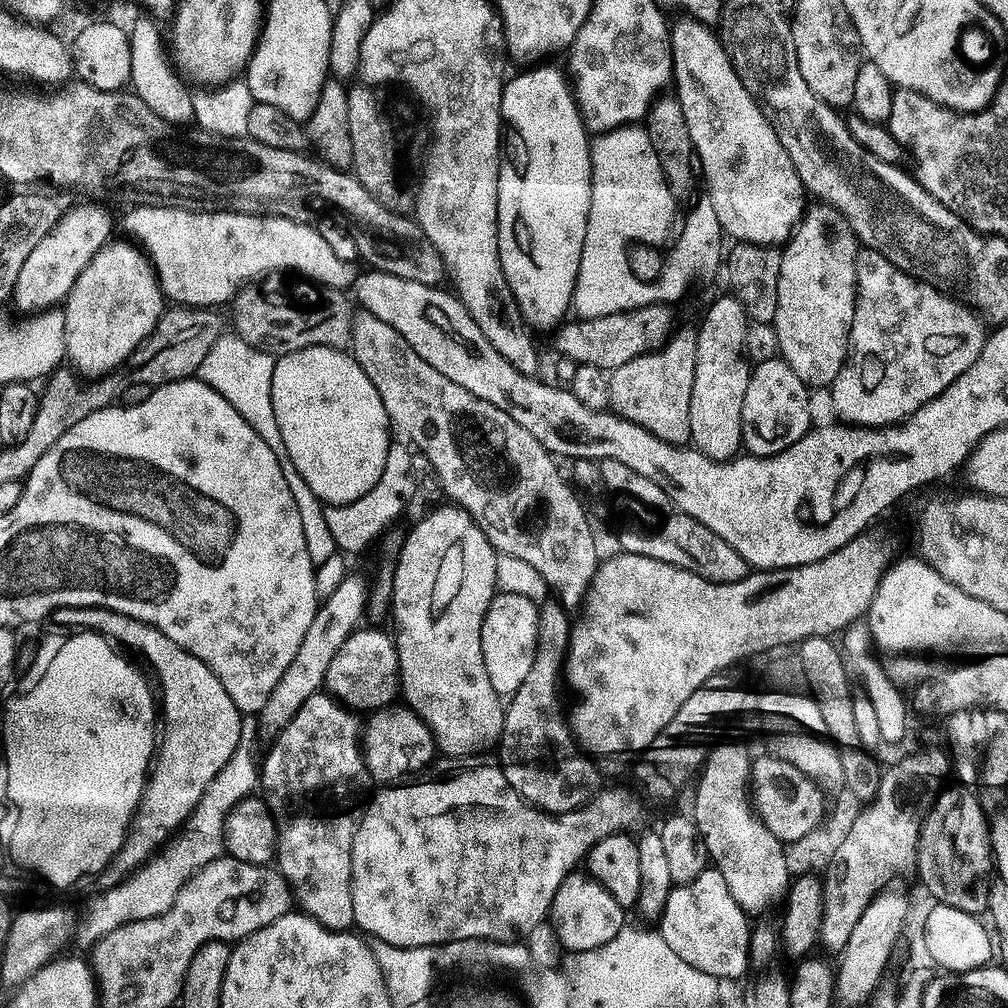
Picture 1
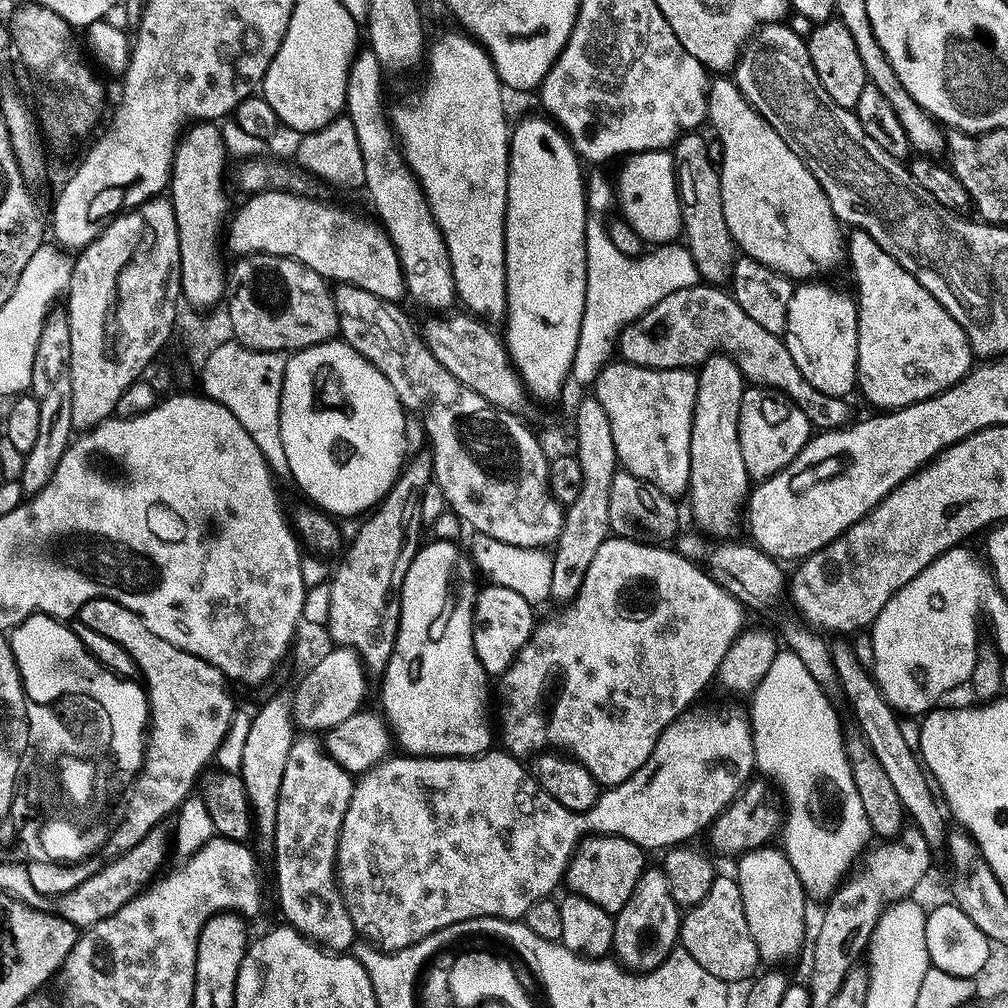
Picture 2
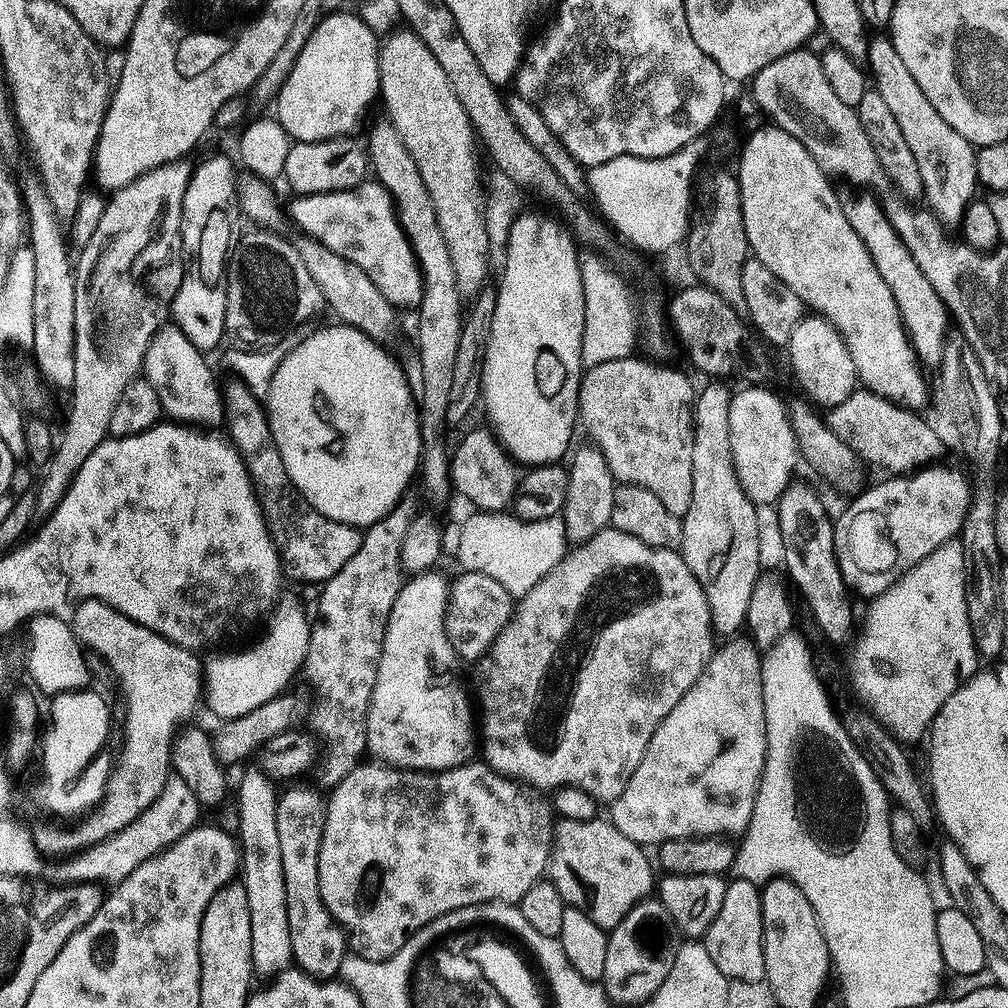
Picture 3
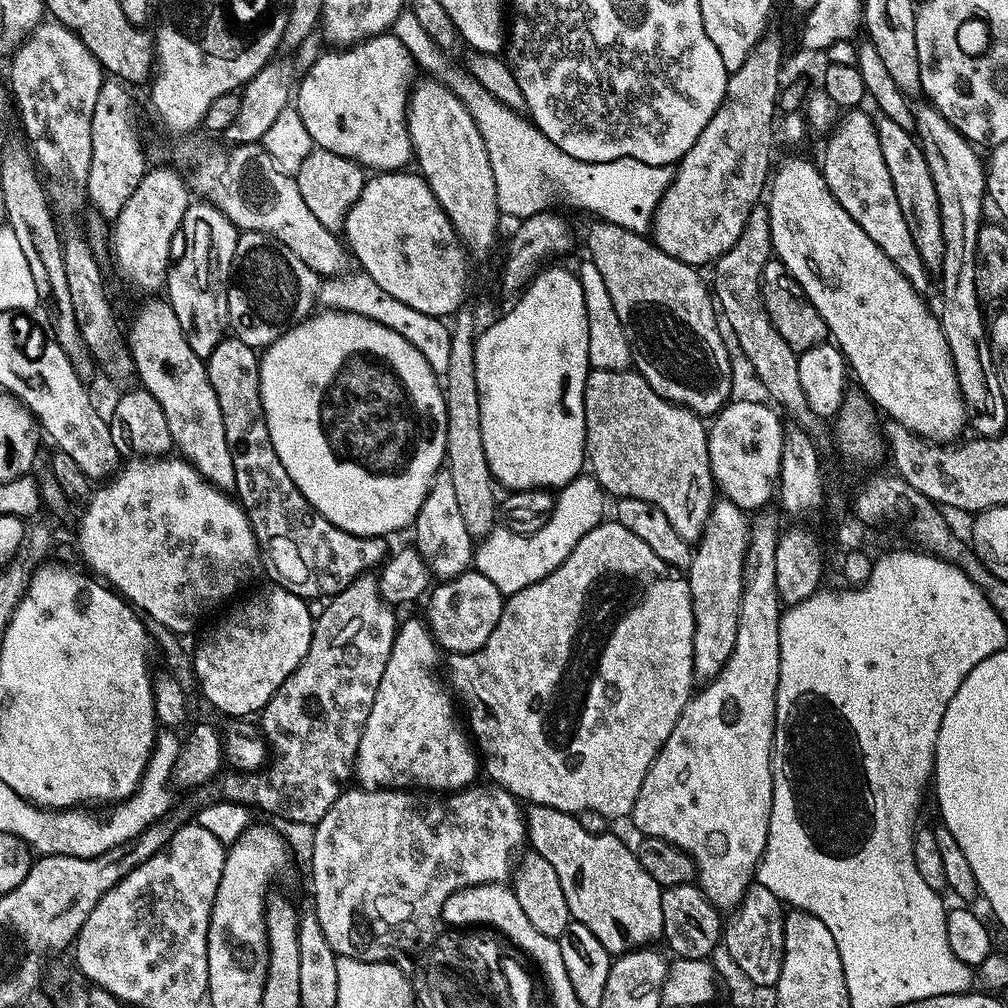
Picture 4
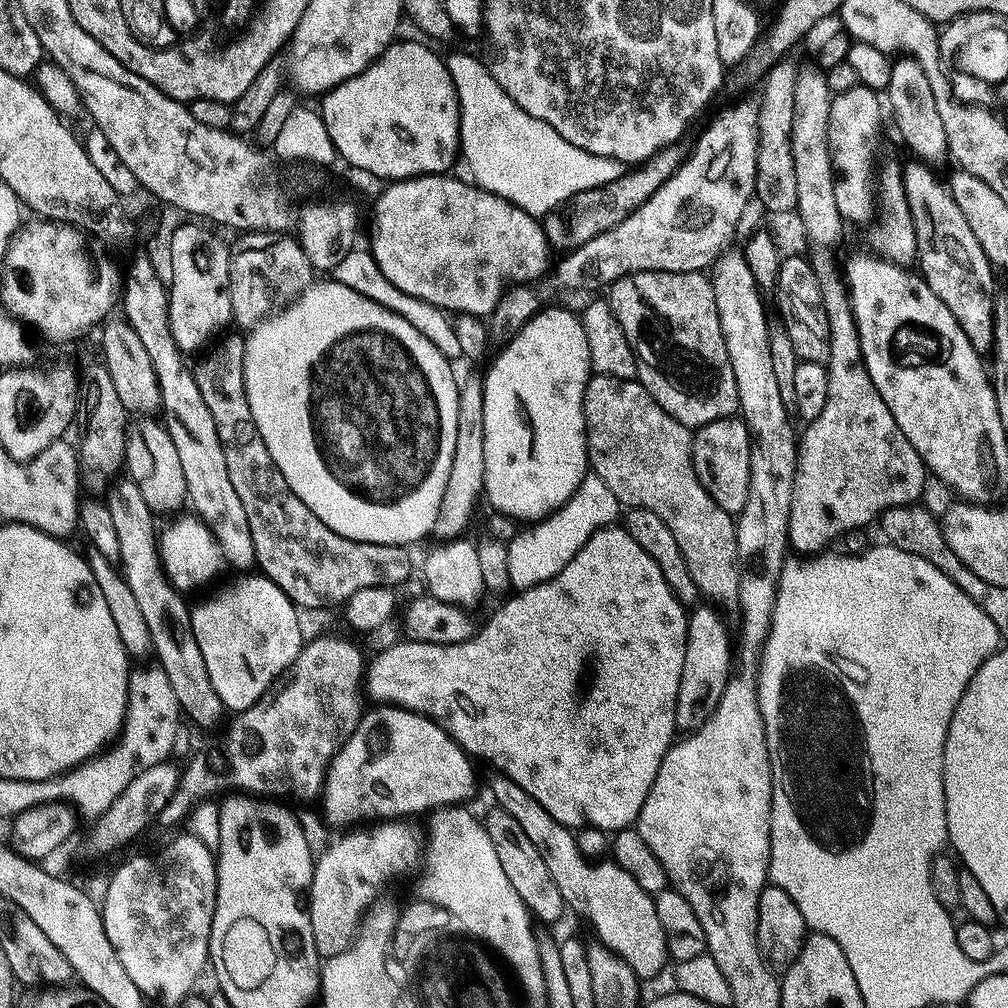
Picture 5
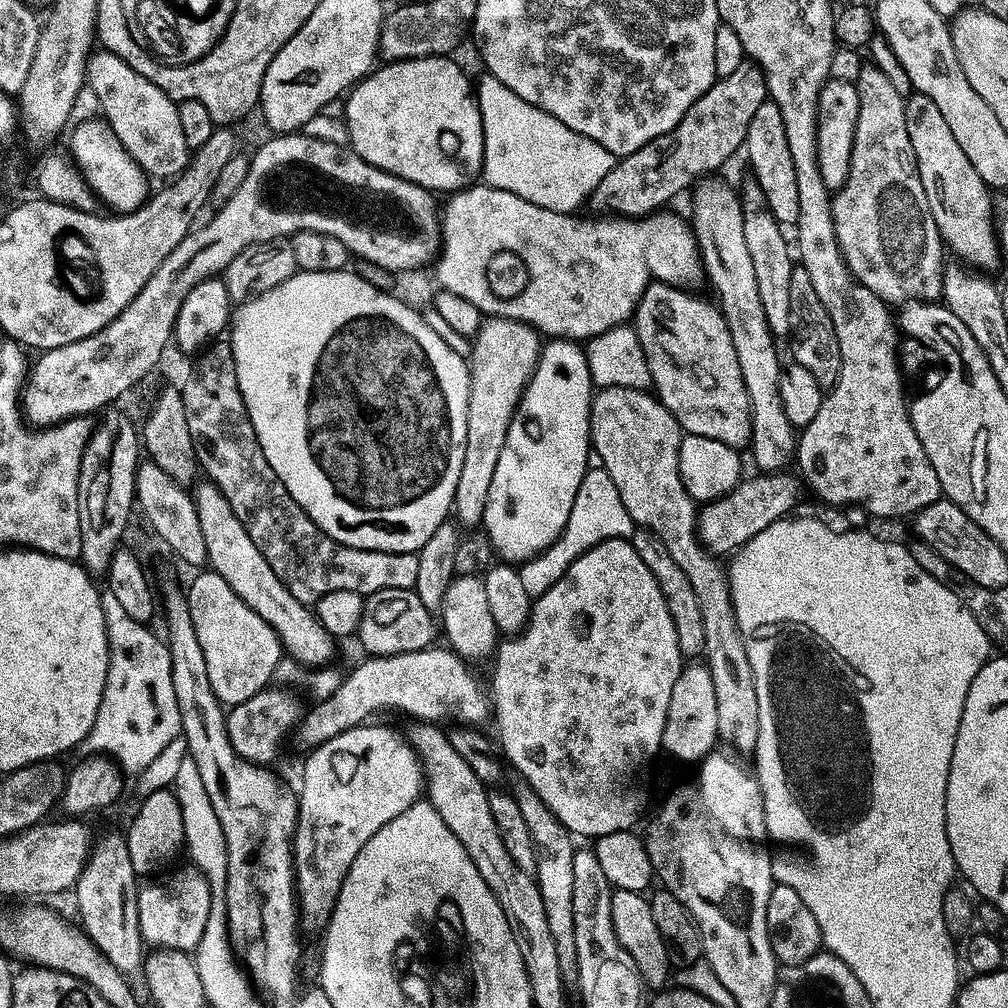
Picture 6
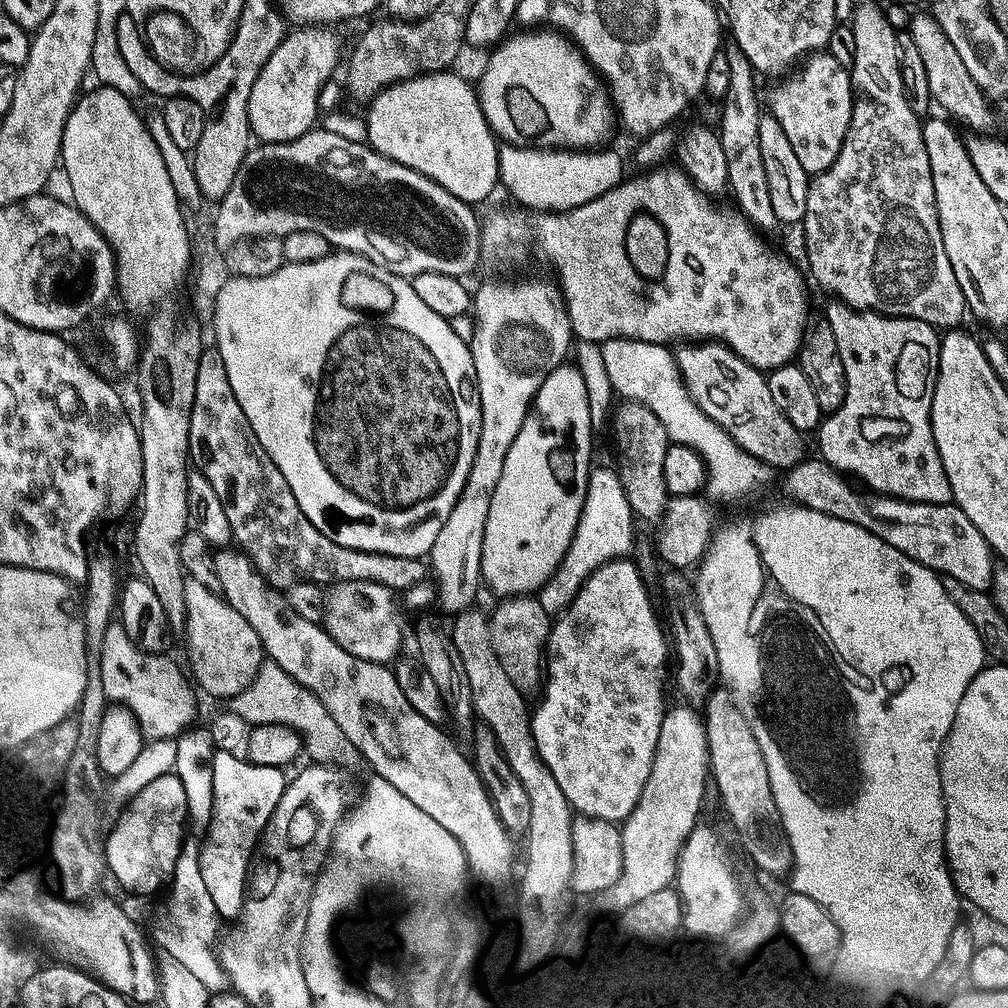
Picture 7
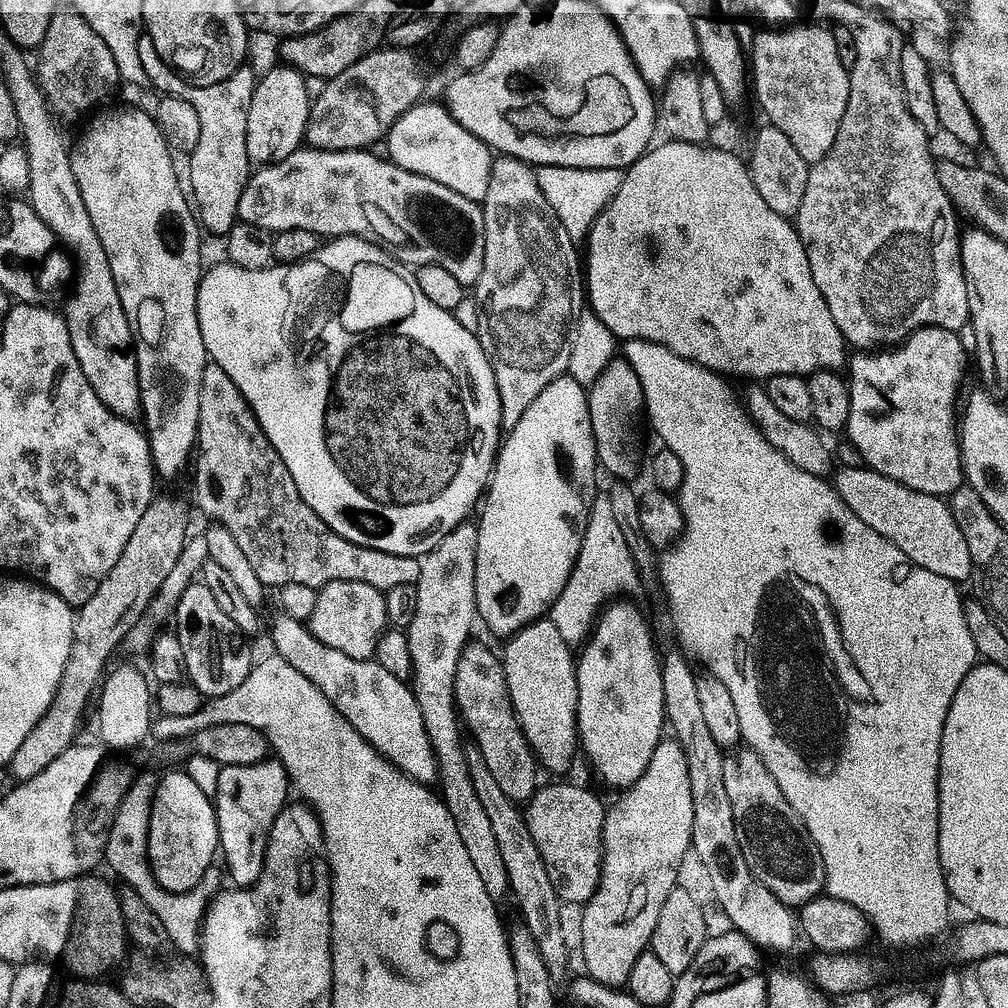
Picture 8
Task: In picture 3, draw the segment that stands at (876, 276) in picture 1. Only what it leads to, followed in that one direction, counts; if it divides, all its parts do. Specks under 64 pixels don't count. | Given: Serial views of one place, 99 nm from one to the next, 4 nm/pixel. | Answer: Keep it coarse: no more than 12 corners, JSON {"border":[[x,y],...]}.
{"border":[[872,194],[843,197],[928,370],[950,313]]}

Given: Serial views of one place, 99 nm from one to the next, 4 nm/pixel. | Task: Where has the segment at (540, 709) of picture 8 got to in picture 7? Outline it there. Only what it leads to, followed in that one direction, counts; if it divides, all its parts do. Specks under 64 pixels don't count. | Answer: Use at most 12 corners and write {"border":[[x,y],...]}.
{"border":[[534,596],[505,597],[491,644],[525,696],[543,687],[552,614]]}

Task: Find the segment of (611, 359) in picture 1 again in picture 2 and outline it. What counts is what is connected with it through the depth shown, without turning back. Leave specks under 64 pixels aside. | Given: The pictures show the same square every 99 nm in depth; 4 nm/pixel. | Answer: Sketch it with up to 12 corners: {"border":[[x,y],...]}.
{"border":[[720,286],[663,299],[621,333],[636,368],[730,356],[749,385],[793,400],[813,429],[854,420],[802,378],[787,339]]}

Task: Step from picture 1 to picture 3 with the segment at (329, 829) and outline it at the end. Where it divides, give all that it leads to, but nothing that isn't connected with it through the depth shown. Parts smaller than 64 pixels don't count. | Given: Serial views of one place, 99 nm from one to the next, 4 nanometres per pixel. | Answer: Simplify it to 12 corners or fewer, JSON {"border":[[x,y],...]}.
{"border":[[325,797],[277,806],[295,967],[335,981],[348,935],[326,910],[318,858]]}

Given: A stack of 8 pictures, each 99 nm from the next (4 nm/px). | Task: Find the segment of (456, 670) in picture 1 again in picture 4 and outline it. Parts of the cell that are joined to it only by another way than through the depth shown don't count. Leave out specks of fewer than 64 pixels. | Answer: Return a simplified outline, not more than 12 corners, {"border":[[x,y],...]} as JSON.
{"border":[[399,625],[355,775],[451,794],[478,752],[432,678],[442,652]]}

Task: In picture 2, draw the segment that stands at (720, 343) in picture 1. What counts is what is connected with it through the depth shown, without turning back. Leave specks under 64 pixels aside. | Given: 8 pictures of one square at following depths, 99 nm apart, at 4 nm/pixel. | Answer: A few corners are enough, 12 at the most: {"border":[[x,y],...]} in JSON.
{"border":[[717,354],[699,369],[692,516],[736,535],[750,495],[742,458],[742,370]]}

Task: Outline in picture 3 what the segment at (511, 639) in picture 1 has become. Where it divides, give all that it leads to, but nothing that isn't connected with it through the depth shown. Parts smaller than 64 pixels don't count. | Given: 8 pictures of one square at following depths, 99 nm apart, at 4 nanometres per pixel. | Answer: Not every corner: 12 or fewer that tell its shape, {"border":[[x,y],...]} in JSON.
{"border":[[464,572],[448,593],[448,637],[479,662],[512,621],[514,598]]}

